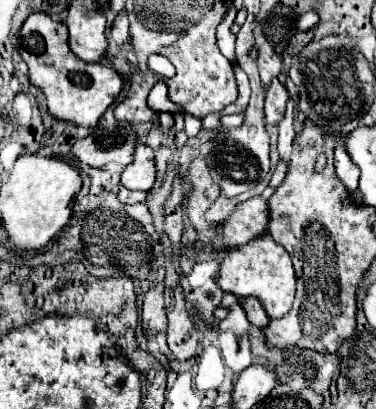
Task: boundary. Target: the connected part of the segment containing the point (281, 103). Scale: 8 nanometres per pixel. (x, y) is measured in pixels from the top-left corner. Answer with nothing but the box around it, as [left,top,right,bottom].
[264,77,288,125]

